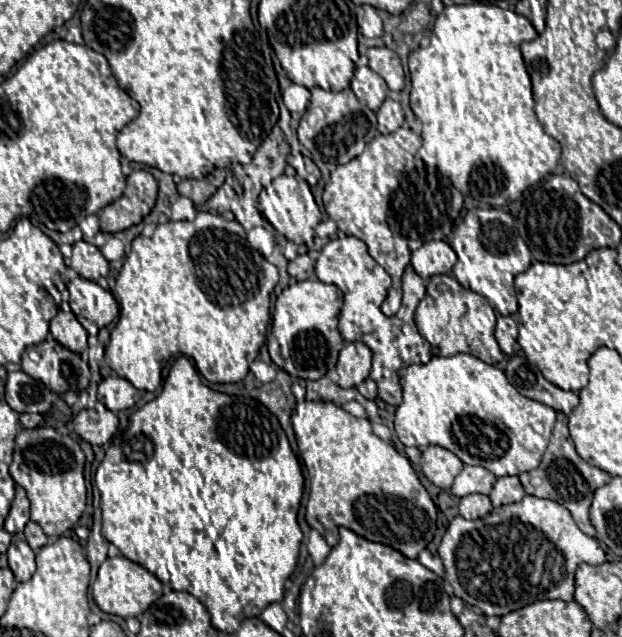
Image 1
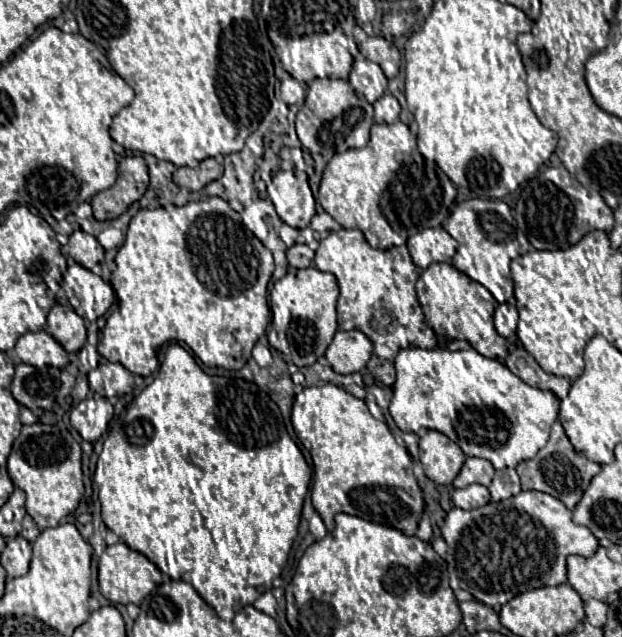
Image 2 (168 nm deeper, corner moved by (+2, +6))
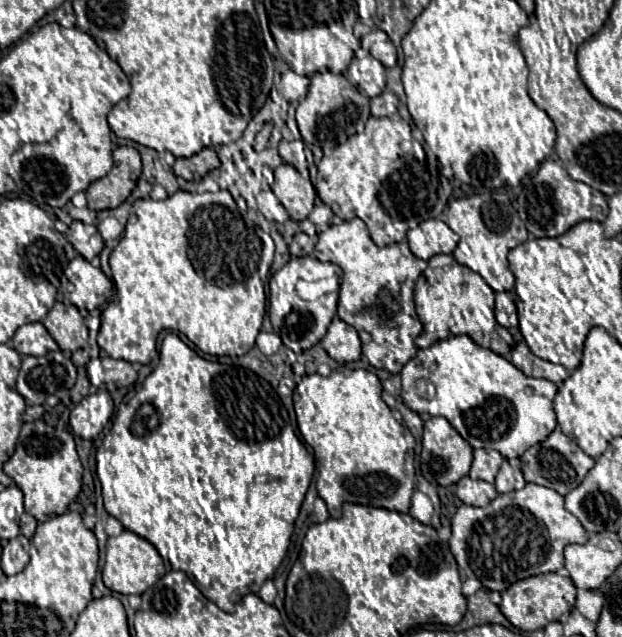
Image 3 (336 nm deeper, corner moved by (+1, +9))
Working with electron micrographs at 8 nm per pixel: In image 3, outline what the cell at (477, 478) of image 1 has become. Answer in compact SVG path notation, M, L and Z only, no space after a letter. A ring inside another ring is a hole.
M475 449L469 477L493 483L501 463L503 463L503 459L501 459L501 455L495 449Z

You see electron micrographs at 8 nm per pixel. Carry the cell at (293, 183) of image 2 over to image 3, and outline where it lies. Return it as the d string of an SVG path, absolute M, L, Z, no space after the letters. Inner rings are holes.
M285 163L277 167L271 189L293 221L303 221L309 217L317 194L310 179L301 177L295 167Z

